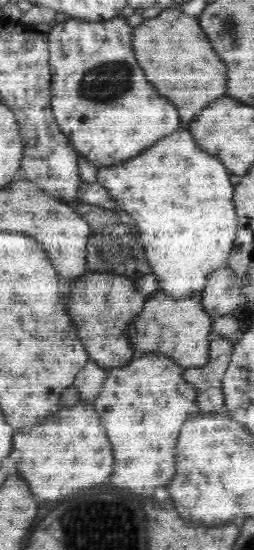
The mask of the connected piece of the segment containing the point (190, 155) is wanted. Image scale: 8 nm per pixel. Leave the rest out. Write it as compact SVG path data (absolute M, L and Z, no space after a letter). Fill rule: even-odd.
M188 130L168 134L156 146L120 166L99 167L97 181L114 199L117 208L127 212L140 229L146 258L160 290L176 298L191 297L201 292L212 272L227 267L238 224L233 201L235 187L224 163L200 150Z

